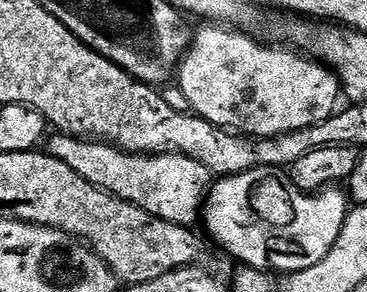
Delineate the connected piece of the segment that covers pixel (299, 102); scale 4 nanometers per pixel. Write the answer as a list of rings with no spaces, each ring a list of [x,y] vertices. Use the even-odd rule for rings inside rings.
[[[204,26],[201,32],[195,33],[192,47],[180,63],[178,87],[195,115],[214,126],[249,138],[275,138],[318,126],[337,111],[336,103],[342,100],[340,82],[331,68],[288,48],[259,44],[252,34],[231,26]]]

